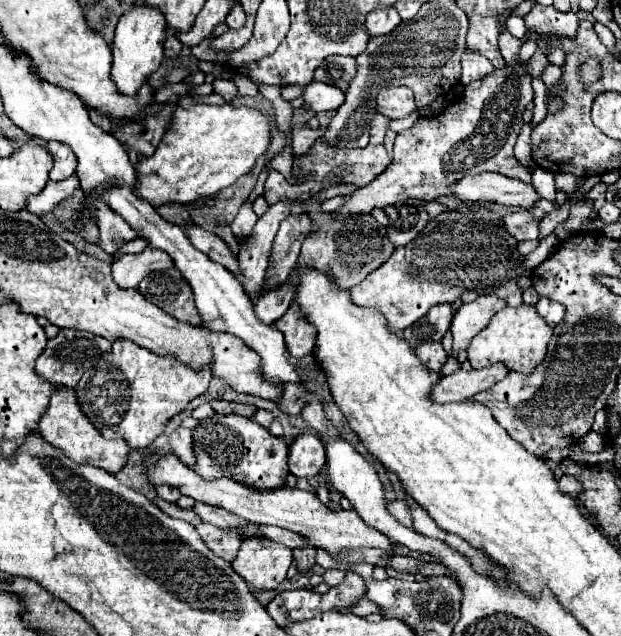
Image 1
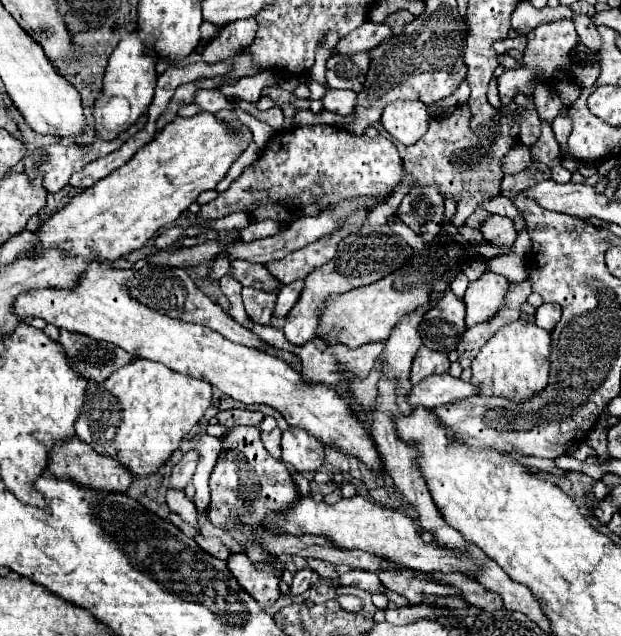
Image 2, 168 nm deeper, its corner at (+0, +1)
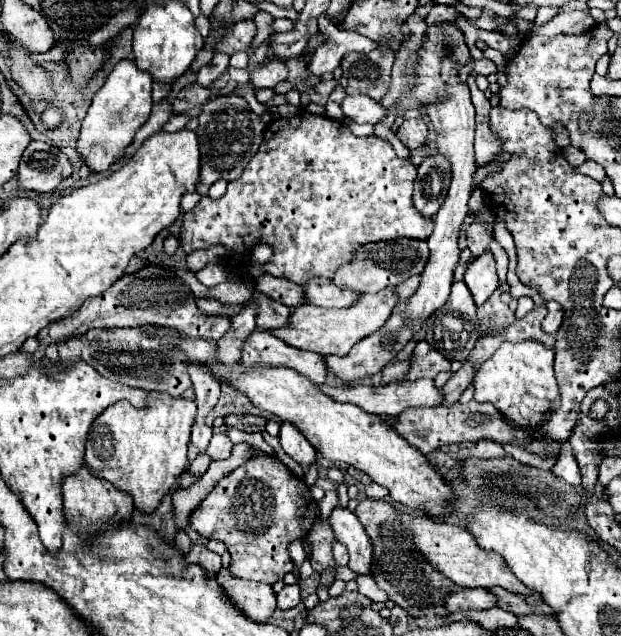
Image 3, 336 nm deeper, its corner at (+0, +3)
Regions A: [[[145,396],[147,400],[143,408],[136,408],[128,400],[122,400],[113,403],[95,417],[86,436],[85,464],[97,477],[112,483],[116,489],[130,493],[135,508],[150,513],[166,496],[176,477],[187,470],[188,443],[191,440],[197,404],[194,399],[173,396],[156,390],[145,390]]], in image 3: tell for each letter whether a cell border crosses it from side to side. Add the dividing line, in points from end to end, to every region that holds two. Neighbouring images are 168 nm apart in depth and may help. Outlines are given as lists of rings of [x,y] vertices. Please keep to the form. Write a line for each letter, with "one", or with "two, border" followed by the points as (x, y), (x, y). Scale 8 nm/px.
A: one

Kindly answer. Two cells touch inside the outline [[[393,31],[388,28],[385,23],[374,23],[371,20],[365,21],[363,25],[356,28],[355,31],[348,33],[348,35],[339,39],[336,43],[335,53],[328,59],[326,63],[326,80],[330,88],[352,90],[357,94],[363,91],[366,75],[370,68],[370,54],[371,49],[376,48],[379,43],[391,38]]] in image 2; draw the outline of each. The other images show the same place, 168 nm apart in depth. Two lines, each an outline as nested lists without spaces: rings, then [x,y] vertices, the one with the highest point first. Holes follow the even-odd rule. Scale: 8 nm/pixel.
[[[367,20],[355,31],[339,39],[336,43],[335,54],[352,56],[360,52],[369,52],[379,43],[391,38],[392,32],[383,22],[374,23]]]
[[[360,52],[352,56],[334,53],[326,63],[327,84],[333,89],[352,90],[357,94],[361,93],[370,62],[369,52]]]

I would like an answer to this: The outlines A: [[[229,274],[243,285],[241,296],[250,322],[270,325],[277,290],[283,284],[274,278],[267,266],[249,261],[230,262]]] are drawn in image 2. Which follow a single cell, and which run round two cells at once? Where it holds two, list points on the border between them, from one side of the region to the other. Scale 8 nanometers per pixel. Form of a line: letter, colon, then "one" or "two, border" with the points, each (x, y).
A: two, border (243, 287), (252, 286), (266, 291), (276, 290)

